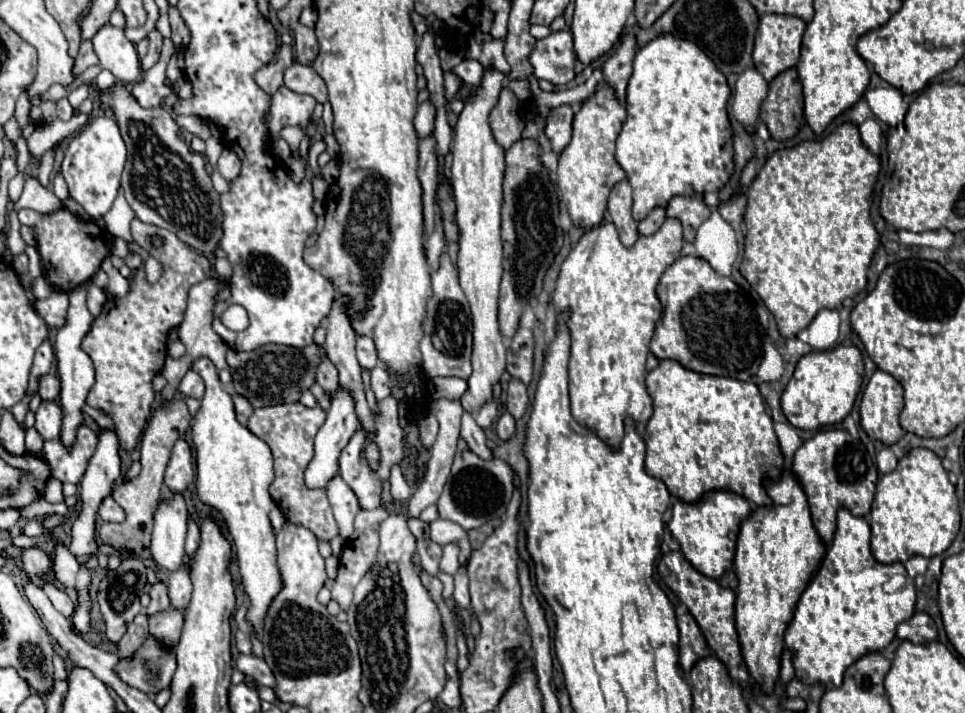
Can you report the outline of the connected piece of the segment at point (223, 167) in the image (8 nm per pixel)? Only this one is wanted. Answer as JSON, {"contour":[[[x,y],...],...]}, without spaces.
{"contour":[[[223,148],[219,162],[217,162],[217,168],[219,168],[221,176],[229,182],[229,180],[235,180],[241,174],[241,160],[237,160],[237,154],[233,150]]]}

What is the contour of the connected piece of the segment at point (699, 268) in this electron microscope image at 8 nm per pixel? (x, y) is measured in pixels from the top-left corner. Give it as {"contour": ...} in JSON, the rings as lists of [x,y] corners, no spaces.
{"contour":[[[683,256],[683,258],[677,258],[663,272],[657,286],[657,298],[663,304],[663,316],[657,322],[657,328],[651,340],[651,354],[657,360],[677,360],[683,368],[699,372],[699,374],[727,376],[727,378],[735,378],[743,382],[753,380],[763,358],[765,334],[759,324],[759,316],[757,316],[753,300],[731,278],[719,276],[703,258]]]}

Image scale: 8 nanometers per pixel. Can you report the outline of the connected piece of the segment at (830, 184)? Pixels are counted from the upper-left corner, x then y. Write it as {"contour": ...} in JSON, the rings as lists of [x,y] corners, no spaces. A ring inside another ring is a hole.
{"contour":[[[843,124],[839,126],[835,132],[831,132],[827,138],[823,140],[813,140],[813,142],[801,142],[795,148],[785,148],[785,150],[777,150],[775,154],[771,154],[765,162],[765,166],[761,168],[761,172],[757,174],[757,178],[753,180],[749,192],[747,192],[747,210],[745,210],[745,256],[741,262],[741,276],[751,284],[751,288],[761,296],[761,300],[765,302],[765,306],[769,308],[769,312],[775,316],[779,334],[783,338],[795,338],[799,332],[803,332],[813,316],[821,310],[821,308],[839,308],[841,302],[845,298],[855,298],[865,286],[867,286],[867,270],[871,264],[871,258],[875,254],[875,250],[879,248],[879,234],[869,218],[869,206],[871,206],[871,192],[879,174],[879,158],[875,154],[871,154],[859,136],[857,126],[853,124]]]}

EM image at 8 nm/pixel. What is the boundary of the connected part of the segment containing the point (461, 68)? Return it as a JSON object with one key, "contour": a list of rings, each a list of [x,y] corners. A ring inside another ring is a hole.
{"contour":[[[471,58],[471,60],[463,60],[459,66],[455,66],[453,72],[461,77],[465,84],[478,86],[483,77],[483,66]]]}

